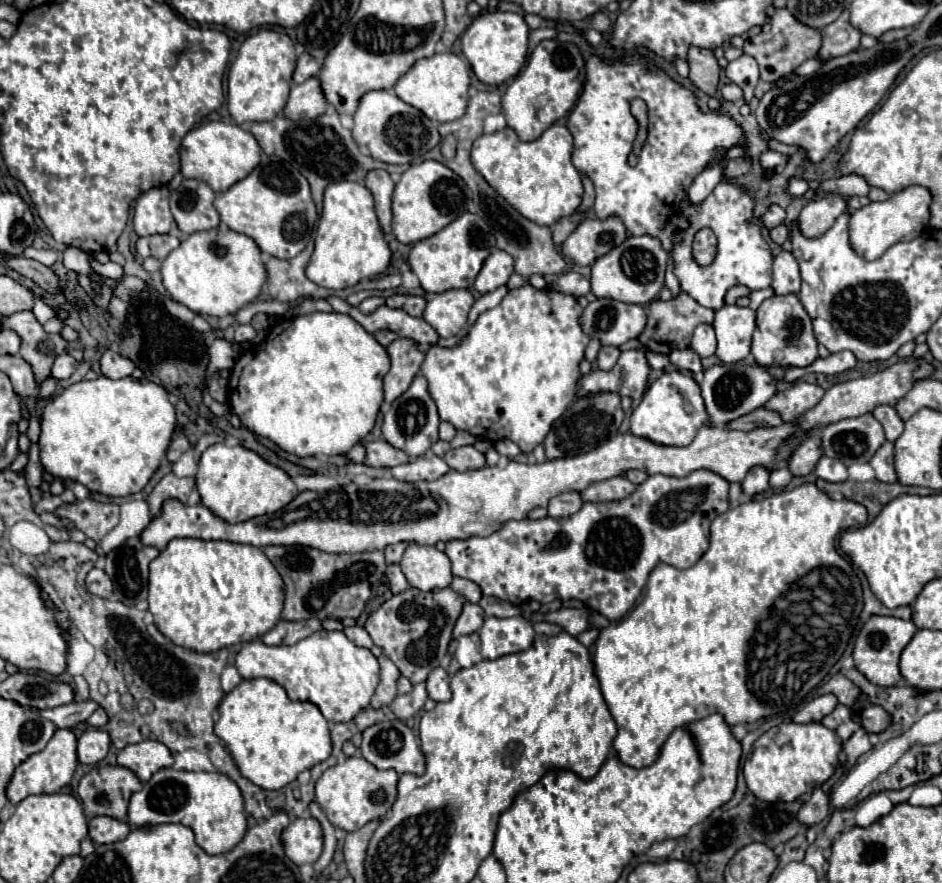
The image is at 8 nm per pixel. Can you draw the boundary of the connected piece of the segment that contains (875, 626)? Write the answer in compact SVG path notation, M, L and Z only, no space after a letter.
M871 616L863 628L859 630L859 636L855 640L853 648L853 660L855 668L873 684L877 686L895 686L899 676L899 654L909 644L913 634L917 632L917 626L911 620L901 620L893 616Z

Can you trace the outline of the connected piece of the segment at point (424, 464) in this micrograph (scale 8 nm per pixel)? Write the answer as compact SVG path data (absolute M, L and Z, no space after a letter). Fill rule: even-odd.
M427 454L427 456L415 458L407 464L393 466L391 476L395 480L403 480L403 482L419 482L419 480L437 480L447 470L449 470L449 466L445 464L443 458Z

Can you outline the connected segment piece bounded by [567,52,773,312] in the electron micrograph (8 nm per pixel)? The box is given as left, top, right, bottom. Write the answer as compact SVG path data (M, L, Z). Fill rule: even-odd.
M635 52L615 62L607 62L599 54L593 54L587 60L587 84L583 88L583 94L579 96L579 102L569 114L567 128L573 134L573 154L571 154L573 166L581 174L589 176L595 186L595 206L593 206L595 216L599 220L617 216L623 220L631 236L647 234L651 238L657 238L663 250L667 250L673 258L673 266L675 266L673 272L681 284L681 290L687 292L693 300L717 312L719 308L725 306L727 290L737 284L743 284L751 290L761 290L761 288L771 286L773 256L771 256L767 242L761 236L759 224L751 222L755 198L749 194L747 188L733 182L735 178L745 176L751 170L749 162L743 158L731 160L727 168L723 170L723 180L713 188L713 192L701 204L693 204L689 198L689 186L711 164L715 154L719 150L727 150L729 146L745 138L743 128L731 116L721 114L721 112L701 112L693 90L681 86L671 76L667 76L665 70L659 64L655 64L653 58L649 56ZM635 98L641 98L647 104L649 126L647 126L647 140L641 148L639 160L635 166L629 166L627 158L633 150L633 142L639 130L637 118L629 110ZM705 226L715 232L719 244L717 244L715 260L709 266L699 266L691 260L691 242L693 242L695 232Z

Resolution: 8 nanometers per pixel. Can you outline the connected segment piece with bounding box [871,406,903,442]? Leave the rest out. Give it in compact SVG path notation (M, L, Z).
M877 406L873 412L871 412L879 424L883 426L885 434L887 434L887 440L889 442L895 442L899 438L899 434L903 432L903 420L899 418L899 414L895 412L893 406Z

